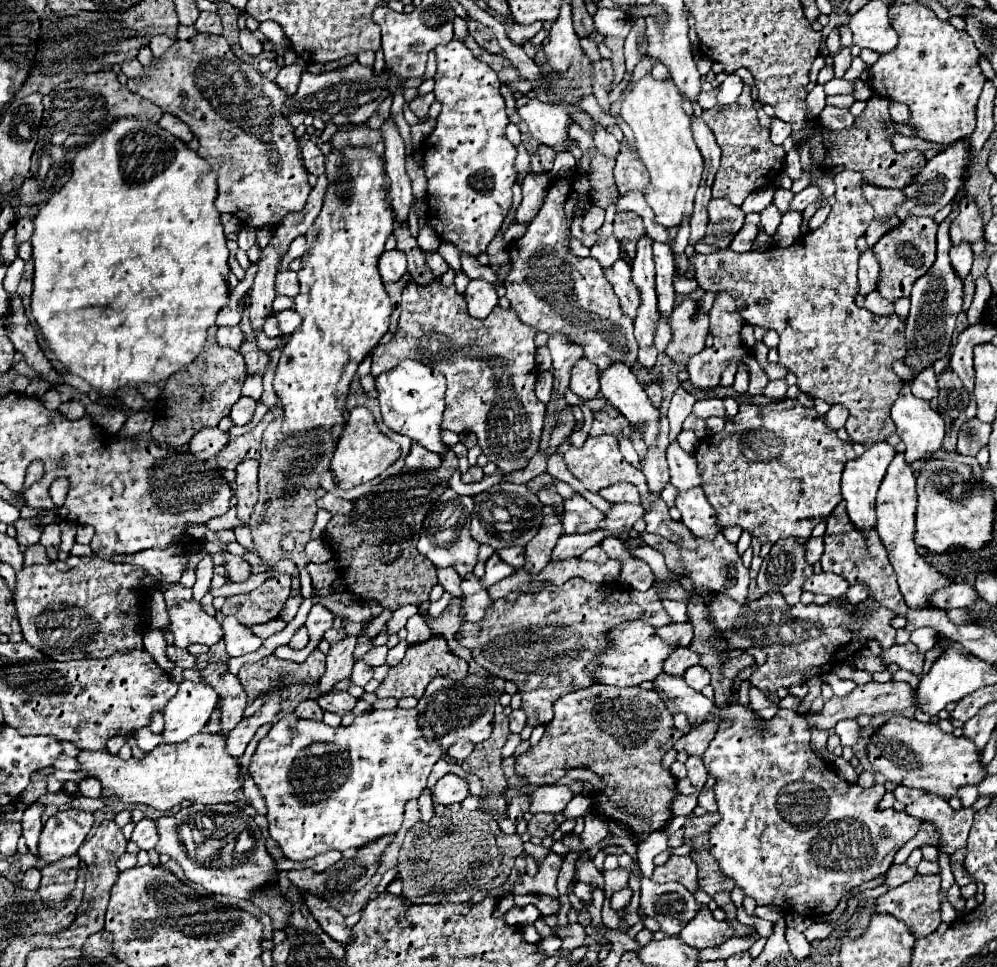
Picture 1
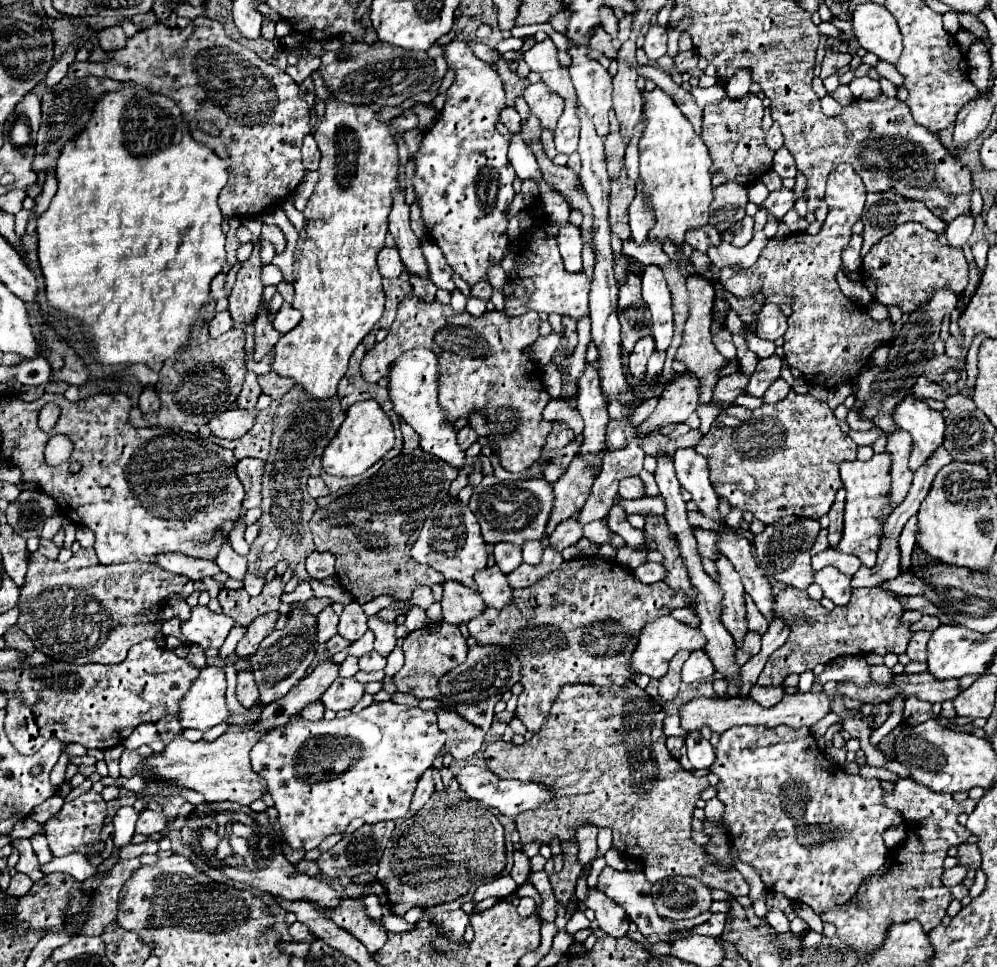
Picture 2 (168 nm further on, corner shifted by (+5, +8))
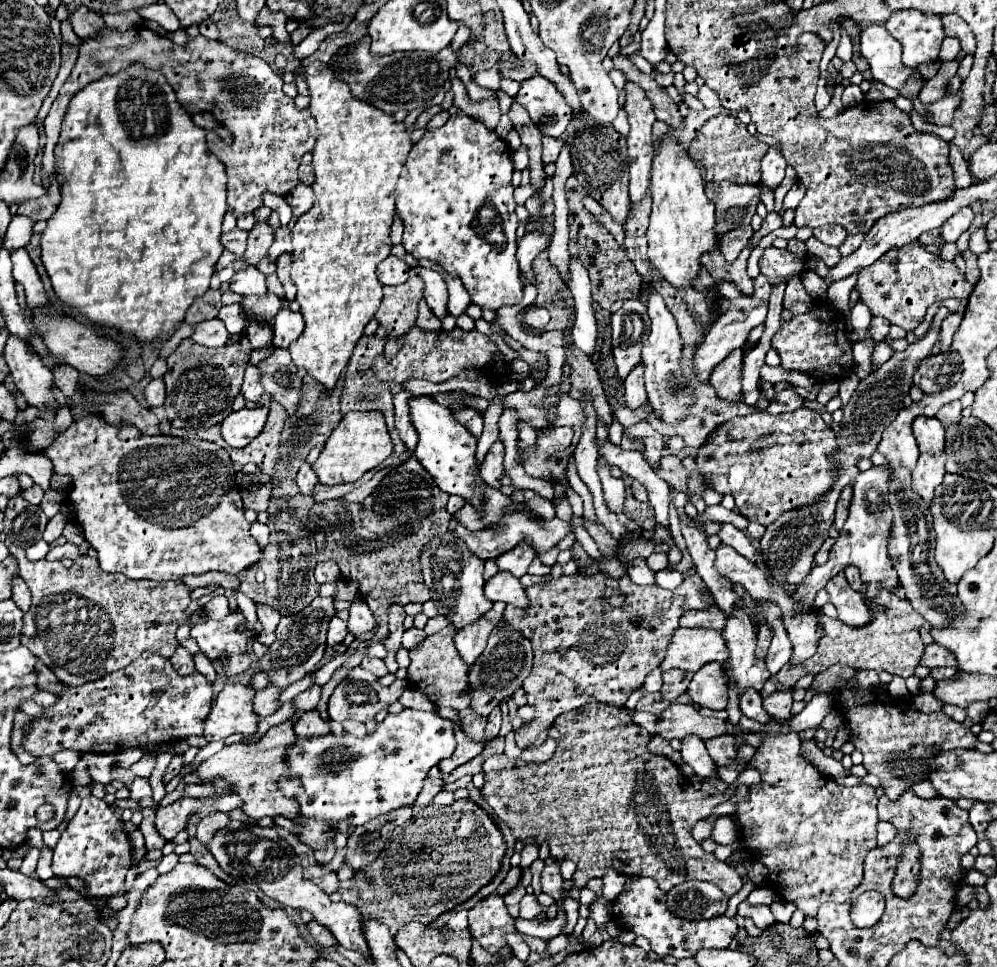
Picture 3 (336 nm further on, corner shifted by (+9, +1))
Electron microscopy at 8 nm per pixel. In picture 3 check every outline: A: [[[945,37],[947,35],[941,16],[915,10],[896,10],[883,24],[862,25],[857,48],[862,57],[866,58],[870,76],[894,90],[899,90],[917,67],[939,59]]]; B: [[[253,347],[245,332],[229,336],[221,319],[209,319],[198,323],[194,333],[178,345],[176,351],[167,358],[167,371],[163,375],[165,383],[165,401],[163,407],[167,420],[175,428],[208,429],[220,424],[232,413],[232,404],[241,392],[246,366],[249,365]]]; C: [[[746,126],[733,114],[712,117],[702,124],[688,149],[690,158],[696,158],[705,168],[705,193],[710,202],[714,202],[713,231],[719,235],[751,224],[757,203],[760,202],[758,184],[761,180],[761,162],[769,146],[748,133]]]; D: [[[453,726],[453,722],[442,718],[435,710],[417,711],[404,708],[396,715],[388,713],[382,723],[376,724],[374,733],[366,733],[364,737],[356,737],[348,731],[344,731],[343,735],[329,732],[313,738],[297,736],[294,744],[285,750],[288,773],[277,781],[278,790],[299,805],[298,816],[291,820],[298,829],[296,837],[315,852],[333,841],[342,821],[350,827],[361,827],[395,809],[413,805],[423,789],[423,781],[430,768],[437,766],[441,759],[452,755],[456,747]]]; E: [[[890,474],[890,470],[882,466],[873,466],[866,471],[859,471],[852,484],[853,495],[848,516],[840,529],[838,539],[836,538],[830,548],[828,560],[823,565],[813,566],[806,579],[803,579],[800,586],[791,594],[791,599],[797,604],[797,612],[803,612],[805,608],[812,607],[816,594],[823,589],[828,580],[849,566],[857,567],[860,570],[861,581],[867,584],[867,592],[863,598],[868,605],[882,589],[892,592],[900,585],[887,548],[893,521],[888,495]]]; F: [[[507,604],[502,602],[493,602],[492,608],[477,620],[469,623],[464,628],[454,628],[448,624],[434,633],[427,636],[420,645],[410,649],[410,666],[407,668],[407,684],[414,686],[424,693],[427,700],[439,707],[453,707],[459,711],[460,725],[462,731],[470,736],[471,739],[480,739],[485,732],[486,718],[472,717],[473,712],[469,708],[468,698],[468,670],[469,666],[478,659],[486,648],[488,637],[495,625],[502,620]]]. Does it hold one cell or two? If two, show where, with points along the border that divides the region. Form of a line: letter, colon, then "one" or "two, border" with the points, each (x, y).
A: two, border (883, 24), (901, 46), (901, 62), (905, 66), (915, 69)
B: two, border (229, 336), (226, 342), (214, 347), (203, 346), (189, 338)
C: two, border (705, 182), (719, 182), (722, 179), (727, 179), (737, 184), (757, 184)
D: one
E: one
F: two, border (455, 628), (452, 638), (453, 645), (461, 659), (468, 666)

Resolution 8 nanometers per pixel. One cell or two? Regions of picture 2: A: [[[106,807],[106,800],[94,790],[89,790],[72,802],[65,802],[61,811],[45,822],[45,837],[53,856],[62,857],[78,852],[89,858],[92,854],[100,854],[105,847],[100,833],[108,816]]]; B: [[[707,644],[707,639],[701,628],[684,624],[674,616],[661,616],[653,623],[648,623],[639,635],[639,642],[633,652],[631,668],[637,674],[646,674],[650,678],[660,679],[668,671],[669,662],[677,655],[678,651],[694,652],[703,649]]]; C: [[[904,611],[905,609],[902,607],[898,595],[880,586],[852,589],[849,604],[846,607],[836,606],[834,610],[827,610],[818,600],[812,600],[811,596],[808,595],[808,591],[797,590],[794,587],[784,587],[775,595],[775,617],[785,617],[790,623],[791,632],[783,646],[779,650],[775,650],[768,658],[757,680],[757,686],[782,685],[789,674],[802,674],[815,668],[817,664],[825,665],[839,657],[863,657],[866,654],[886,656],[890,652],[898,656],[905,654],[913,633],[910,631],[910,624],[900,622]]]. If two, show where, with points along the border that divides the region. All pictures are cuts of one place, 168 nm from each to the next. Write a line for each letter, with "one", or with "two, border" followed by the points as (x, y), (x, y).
A: one
B: one
C: one

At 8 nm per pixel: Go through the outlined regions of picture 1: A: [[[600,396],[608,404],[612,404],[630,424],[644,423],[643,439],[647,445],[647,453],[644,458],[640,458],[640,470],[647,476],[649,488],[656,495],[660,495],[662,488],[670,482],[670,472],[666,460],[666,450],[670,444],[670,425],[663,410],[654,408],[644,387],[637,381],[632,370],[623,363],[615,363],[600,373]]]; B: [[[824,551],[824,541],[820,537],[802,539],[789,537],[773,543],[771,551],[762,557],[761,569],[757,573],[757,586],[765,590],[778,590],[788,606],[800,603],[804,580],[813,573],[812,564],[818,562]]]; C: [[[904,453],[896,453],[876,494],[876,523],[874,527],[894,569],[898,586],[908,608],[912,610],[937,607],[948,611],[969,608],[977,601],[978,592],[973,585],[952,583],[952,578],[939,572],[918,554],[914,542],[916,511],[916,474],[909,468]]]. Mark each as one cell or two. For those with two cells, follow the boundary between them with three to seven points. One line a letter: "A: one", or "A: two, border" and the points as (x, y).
A: two, border (658, 409), (657, 434), (655, 440), (648, 447)
B: two, border (801, 540), (804, 549), (804, 559), (810, 565)
C: two, border (952, 583), (937, 591), (931, 597), (933, 605)

